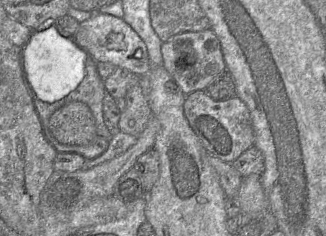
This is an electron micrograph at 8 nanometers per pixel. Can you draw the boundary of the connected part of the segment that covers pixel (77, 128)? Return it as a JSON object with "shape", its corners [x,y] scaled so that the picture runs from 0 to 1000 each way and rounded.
{"shape":[[[212,432],[163,475],[147,542],[193,614],[264,614],[298,572],[291,504],[276,458],[252,432]]]}

